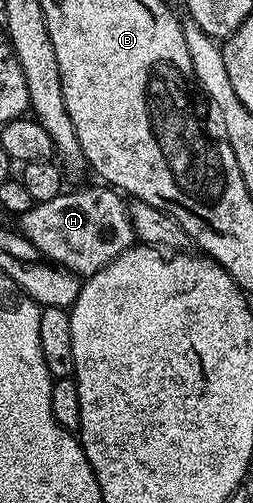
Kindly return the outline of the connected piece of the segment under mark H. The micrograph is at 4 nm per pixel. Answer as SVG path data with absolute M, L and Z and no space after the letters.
M97 185L86 186L83 190L67 189L52 200L34 203L32 208L28 208L28 212L17 215L16 218L17 229L40 251L42 257L47 258L50 262L55 262L57 266L71 270L82 280L91 278L96 272L100 272L100 268L104 268L109 262L116 260L136 242L134 229L130 223L127 199L109 185Z

